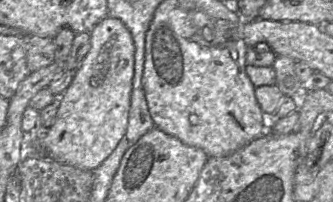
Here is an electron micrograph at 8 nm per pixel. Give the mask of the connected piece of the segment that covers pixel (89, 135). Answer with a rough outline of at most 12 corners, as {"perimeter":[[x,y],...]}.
{"perimeter":[[106,16],[27,151],[95,170],[126,136],[135,45]]}

